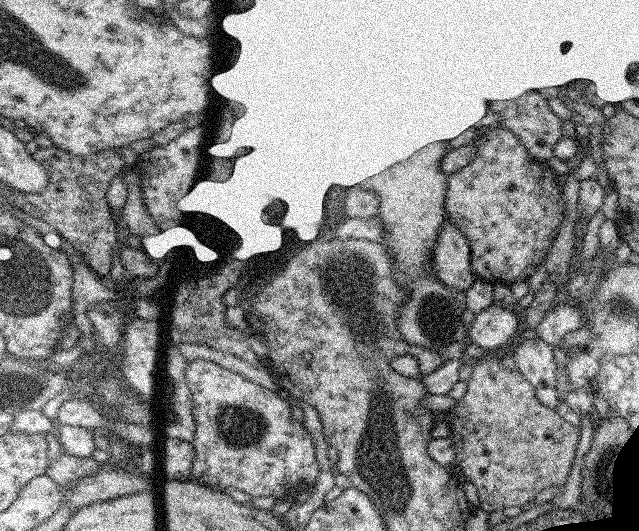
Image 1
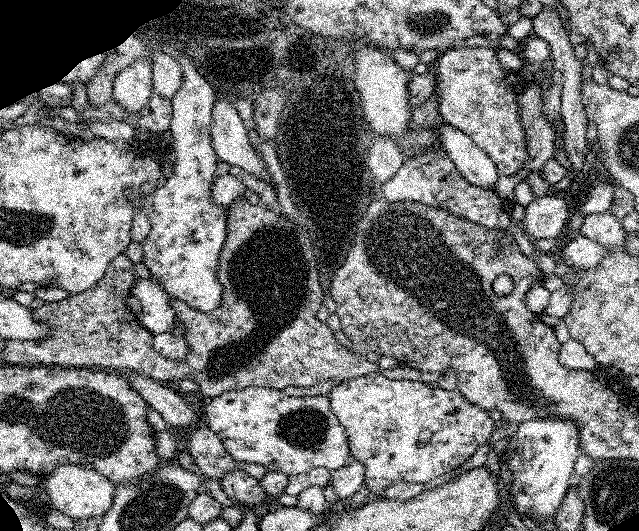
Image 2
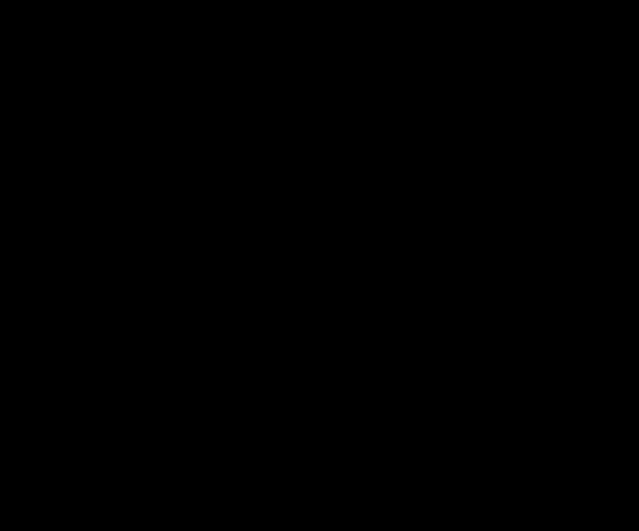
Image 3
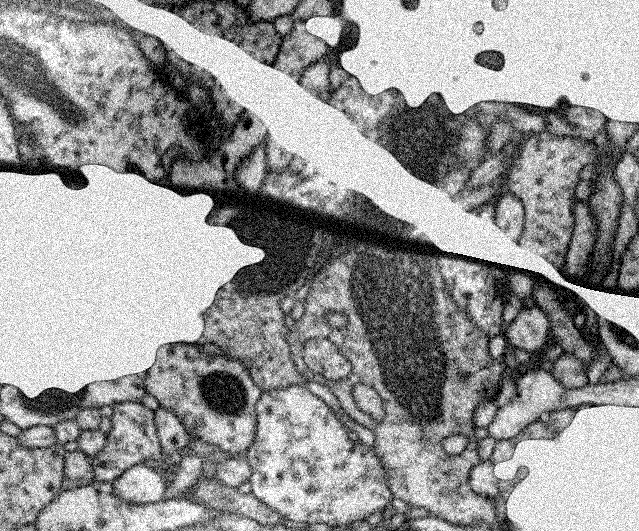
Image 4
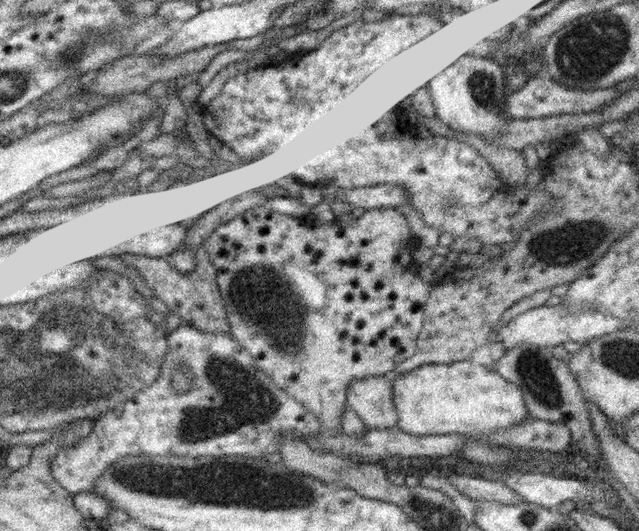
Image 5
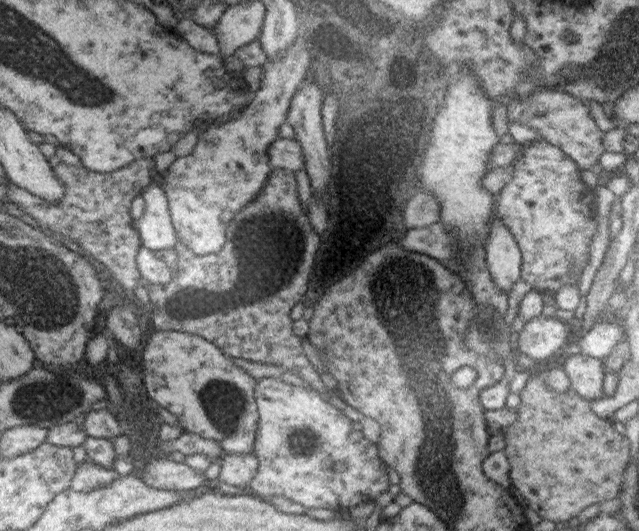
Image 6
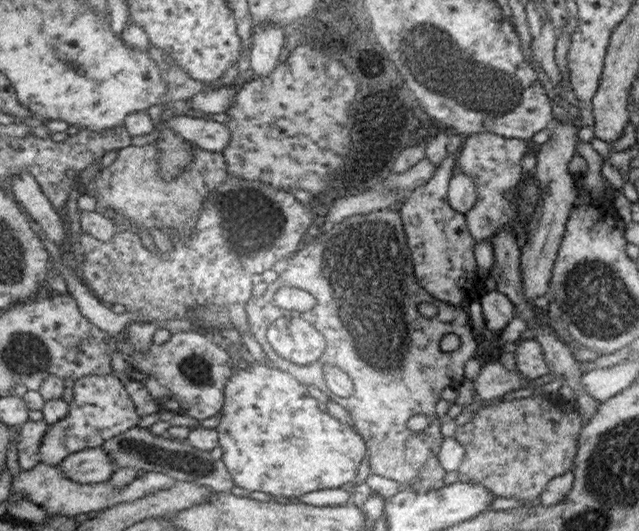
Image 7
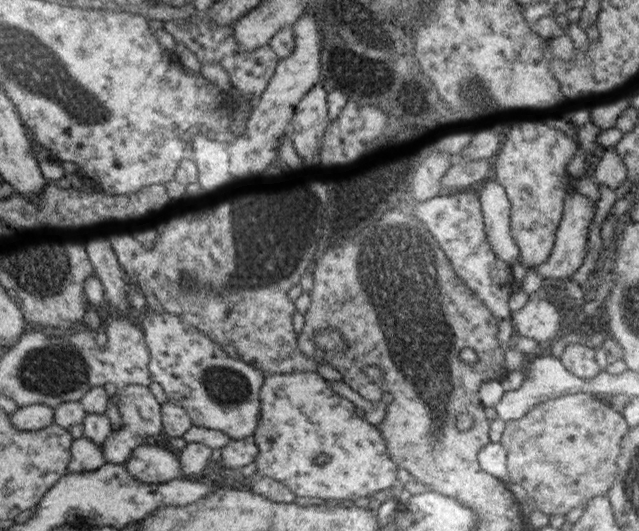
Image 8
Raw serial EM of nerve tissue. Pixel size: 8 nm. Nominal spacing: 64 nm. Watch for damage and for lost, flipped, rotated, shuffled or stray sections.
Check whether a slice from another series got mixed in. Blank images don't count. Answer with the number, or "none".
5

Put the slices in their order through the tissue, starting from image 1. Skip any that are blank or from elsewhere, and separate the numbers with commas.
1, 6, 2, 8, 4, 7

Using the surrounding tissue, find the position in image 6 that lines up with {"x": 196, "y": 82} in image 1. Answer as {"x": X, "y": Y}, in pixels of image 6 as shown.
{"x": 206, "y": 94}

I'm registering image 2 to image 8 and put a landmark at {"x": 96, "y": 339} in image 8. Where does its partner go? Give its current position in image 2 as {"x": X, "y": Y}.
{"x": 176, "y": 455}

